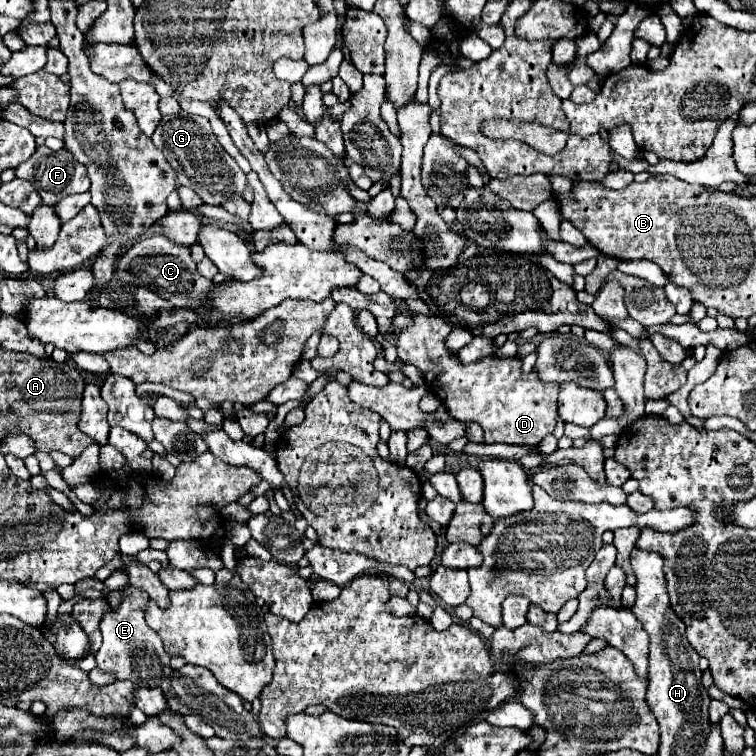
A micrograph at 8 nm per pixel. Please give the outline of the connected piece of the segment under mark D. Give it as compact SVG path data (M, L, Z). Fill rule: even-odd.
M416 313L412 325L404 329L396 341L398 357L422 371L428 389L440 397L454 419L476 421L484 429L484 443L538 447L556 425L558 383L540 383L534 371L524 375L518 357L496 359L488 355L476 363L462 365L458 357L444 347L448 333L450 325L440 317Z

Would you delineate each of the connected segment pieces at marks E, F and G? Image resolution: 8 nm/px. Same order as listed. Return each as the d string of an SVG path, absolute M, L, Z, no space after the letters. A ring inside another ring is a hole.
M128 587L126 591L130 593L130 597L126 597L126 601L118 609L104 613L100 621L104 643L100 651L94 655L98 661L98 669L112 673L120 681L128 679L136 687L150 687L150 689L160 687L164 679L172 677L174 669L170 667L170 655L164 651L158 633L154 633L146 625L144 613L146 613L146 605L150 597L142 589L136 589L136 587Z
M36 147L34 155L28 161L24 161L22 165L18 165L14 171L16 171L18 179L30 181L34 185L34 189L38 191L38 195L42 197L42 201L46 205L56 205L60 199L74 195L74 193L84 193L90 187L86 167L82 163L78 163L68 149L50 151L48 147Z
M180 111L170 117L162 117L162 121L158 123L152 135L152 141L158 149L162 149L168 163L176 171L178 183L198 193L198 197L202 197L204 203L222 205L224 201L242 195L246 187L246 173L224 151L224 147L212 133L210 121L206 117L192 115L186 111Z

